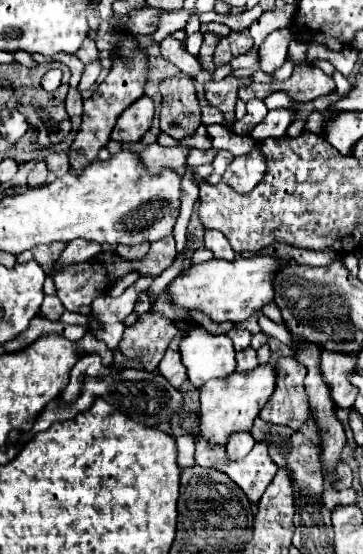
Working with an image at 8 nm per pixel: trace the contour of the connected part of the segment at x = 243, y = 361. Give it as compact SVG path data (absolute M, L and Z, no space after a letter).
M246 348L242 352L236 354L236 362L238 362L238 372L248 372L248 370L254 370L260 362L256 358L256 350L254 348Z

